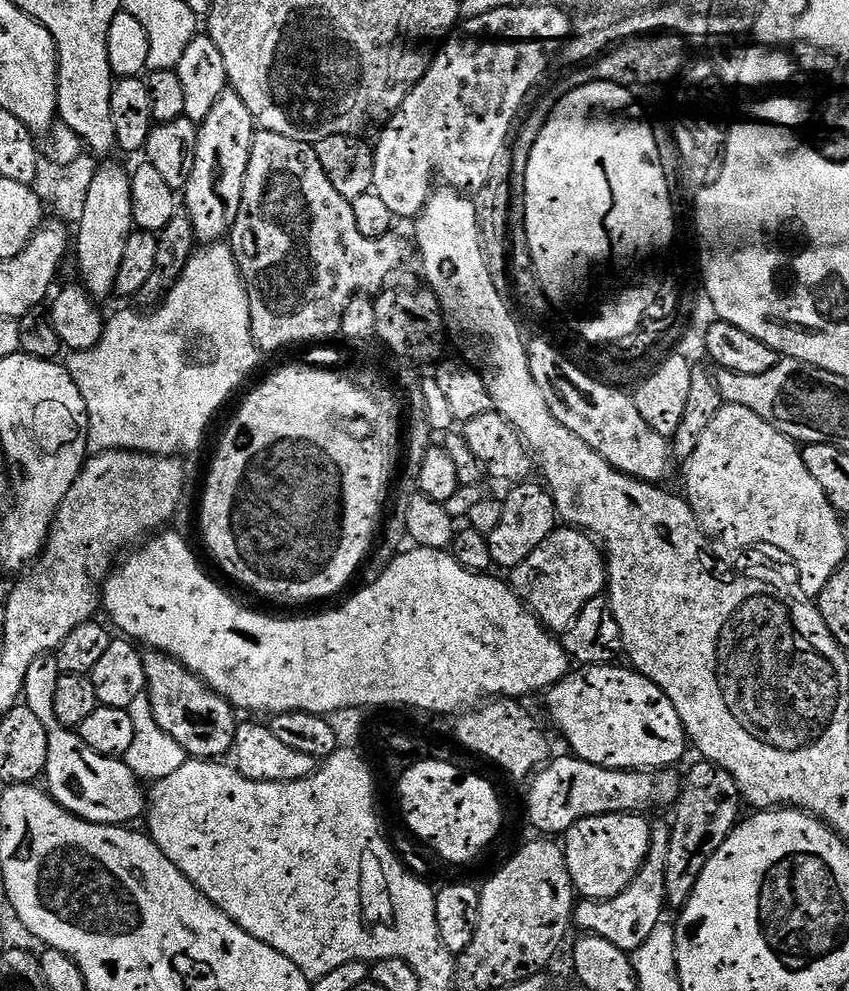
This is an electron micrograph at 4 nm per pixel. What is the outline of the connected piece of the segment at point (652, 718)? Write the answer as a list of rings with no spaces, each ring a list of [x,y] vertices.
[[[612,662],[576,669],[546,692],[548,712],[572,747],[571,755],[594,766],[621,770],[676,766],[690,748],[688,731],[674,710],[674,702],[655,682],[631,666],[615,668]]]

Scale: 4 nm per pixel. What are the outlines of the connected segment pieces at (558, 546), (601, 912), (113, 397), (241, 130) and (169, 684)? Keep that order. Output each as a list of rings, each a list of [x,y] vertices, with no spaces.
[[[571,526],[557,527],[556,531],[551,532],[546,538],[546,542],[542,542],[542,546],[538,546],[517,568],[511,569],[510,576],[512,576],[510,577],[512,589],[517,596],[532,609],[533,614],[553,634],[567,633],[588,600],[599,597],[608,583],[606,557],[601,545],[588,533]]]
[[[653,842],[648,848],[645,864],[620,896],[603,902],[584,900],[577,903],[572,919],[575,927],[582,928],[580,930],[583,933],[606,938],[624,951],[633,952],[638,949],[664,916],[662,912],[667,905],[665,870],[669,851],[668,843]]]
[[[205,243],[197,247],[189,255],[188,265],[182,270],[180,279],[173,284],[168,295],[160,301],[155,310],[135,310],[136,312],[116,312],[107,317],[104,325],[104,333],[100,341],[90,350],[85,352],[72,352],[66,367],[70,378],[78,386],[82,398],[86,402],[88,411],[88,451],[92,454],[102,452],[145,452],[147,456],[179,457],[179,452],[196,452],[200,443],[204,440],[204,431],[208,423],[216,416],[216,411],[232,396],[232,391],[251,374],[256,368],[256,363],[262,359],[262,353],[256,347],[252,338],[250,326],[250,302],[244,289],[244,280],[240,277],[240,268],[236,265],[236,259],[232,249],[227,243]]]
[[[230,86],[225,88],[222,95],[212,105],[206,118],[198,125],[198,146],[194,150],[194,170],[190,174],[192,188],[204,188],[204,196],[196,196],[196,204],[192,204],[192,211],[187,213],[192,224],[204,224],[204,220],[212,220],[212,228],[224,228],[224,204],[228,204],[228,216],[238,218],[238,206],[242,202],[242,186],[246,178],[246,166],[250,162],[252,140],[256,137],[258,125],[252,119],[250,110],[242,98]]]
[[[145,651],[143,669],[156,722],[185,749],[189,757],[216,760],[233,749],[238,720],[234,718],[235,709],[228,701],[164,652]]]

